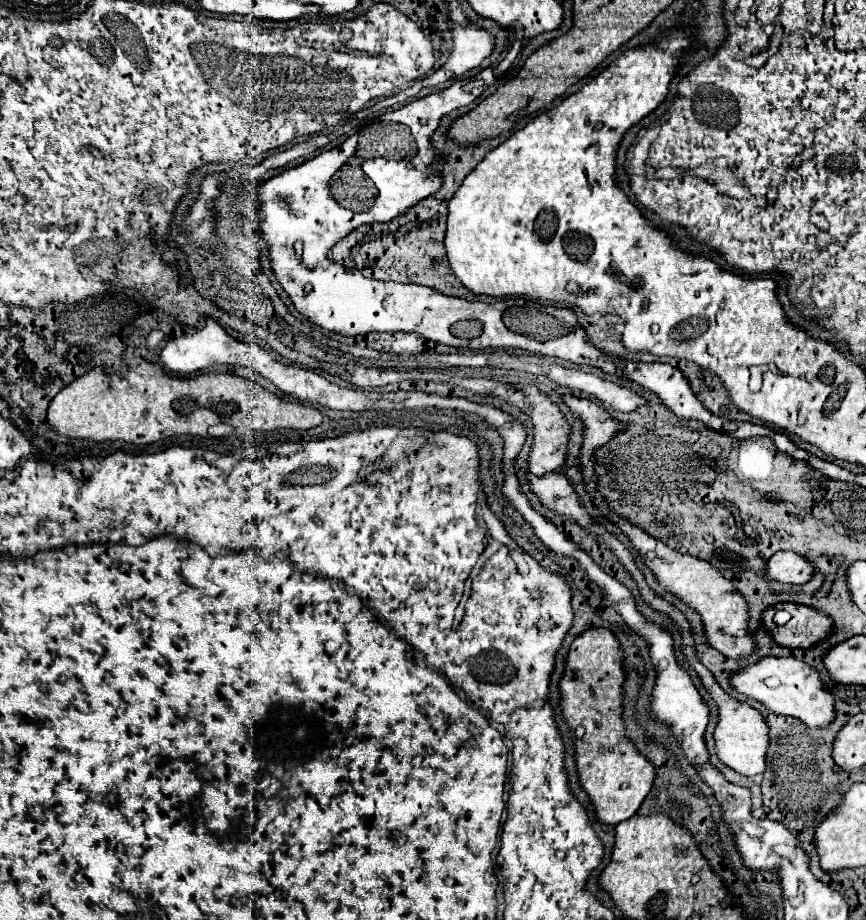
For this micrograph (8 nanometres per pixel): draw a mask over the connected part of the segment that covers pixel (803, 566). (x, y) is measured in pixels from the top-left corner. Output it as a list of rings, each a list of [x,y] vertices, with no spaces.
[[[778,551],[768,561],[766,579],[802,585],[802,583],[808,583],[812,579],[814,571],[816,571],[816,567],[806,557],[802,557],[794,551]]]

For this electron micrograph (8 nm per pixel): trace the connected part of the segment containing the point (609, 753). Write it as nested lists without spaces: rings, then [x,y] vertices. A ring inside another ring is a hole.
[[[588,629],[574,639],[560,681],[562,711],[570,731],[578,726],[584,729],[584,735],[574,741],[580,785],[590,795],[598,819],[606,825],[618,825],[636,815],[656,779],[654,765],[636,749],[624,729],[624,681],[624,653],[610,629]]]

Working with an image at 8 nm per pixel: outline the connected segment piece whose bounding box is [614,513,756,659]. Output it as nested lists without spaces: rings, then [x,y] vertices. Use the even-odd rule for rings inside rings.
[[[618,513],[614,515],[614,523],[638,547],[638,551],[644,557],[644,563],[654,571],[656,579],[666,589],[670,589],[678,599],[682,599],[686,605],[690,605],[692,609],[696,609],[702,615],[702,621],[706,625],[706,639],[714,649],[718,649],[722,655],[734,657],[734,659],[736,657],[738,659],[748,657],[756,651],[756,643],[752,641],[750,631],[748,631],[748,619],[750,619],[748,601],[732,585],[732,581],[728,581],[720,573],[720,569],[716,569],[708,561],[700,561],[692,555],[684,555],[684,553],[678,553],[678,551],[670,549],[668,545],[664,545],[662,541],[650,537],[648,533],[644,533],[640,527],[632,525],[626,517],[620,517]],[[650,553],[656,553],[656,559],[650,559]]]

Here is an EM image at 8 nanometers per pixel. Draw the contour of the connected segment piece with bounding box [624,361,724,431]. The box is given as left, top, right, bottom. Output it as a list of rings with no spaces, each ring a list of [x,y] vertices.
[[[626,361],[626,373],[624,373],[630,381],[636,381],[640,387],[646,387],[646,389],[652,389],[654,393],[660,395],[660,399],[664,401],[664,405],[674,411],[678,417],[682,419],[698,419],[702,423],[706,423],[708,427],[720,431],[722,425],[724,425],[724,419],[718,417],[718,415],[712,415],[700,401],[698,397],[694,395],[688,379],[678,371],[678,367],[672,367],[670,363],[638,363],[638,361]]]

